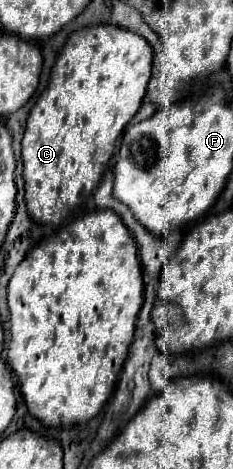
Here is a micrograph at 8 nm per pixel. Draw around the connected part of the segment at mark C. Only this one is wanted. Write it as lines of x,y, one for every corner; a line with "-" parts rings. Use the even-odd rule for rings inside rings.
110,23
88,25
74,31
64,43
52,73
50,83
32,107
26,131
22,139
22,161
24,161
24,185
26,185
26,207
34,221
58,225
64,221
70,209
78,207
82,193
90,193
102,179
104,167
110,161
114,145
136,115
146,93
146,85
152,69
152,49
138,33
116,27

